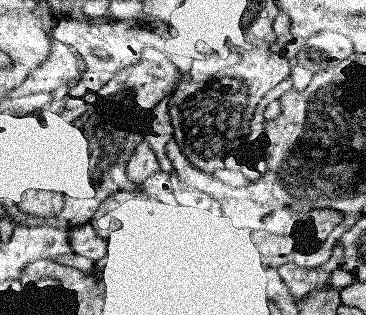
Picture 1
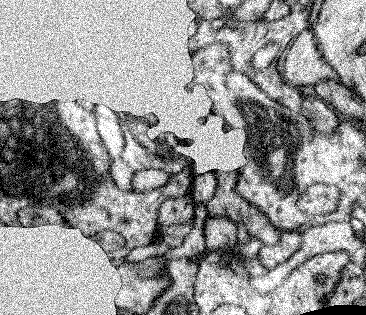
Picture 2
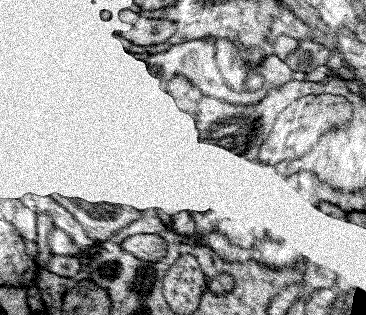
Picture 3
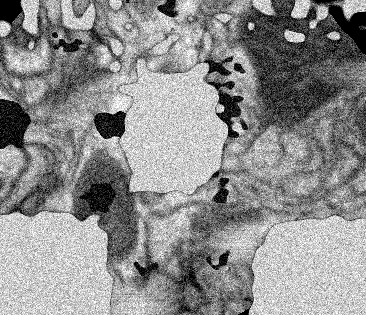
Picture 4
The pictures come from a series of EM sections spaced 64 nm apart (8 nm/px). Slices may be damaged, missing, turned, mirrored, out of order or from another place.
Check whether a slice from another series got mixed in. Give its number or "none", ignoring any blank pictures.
none

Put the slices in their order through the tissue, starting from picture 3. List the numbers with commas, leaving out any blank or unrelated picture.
3, 4, 1, 2

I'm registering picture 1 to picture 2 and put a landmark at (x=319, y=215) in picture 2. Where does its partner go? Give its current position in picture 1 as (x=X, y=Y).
(x=46, y=209)

